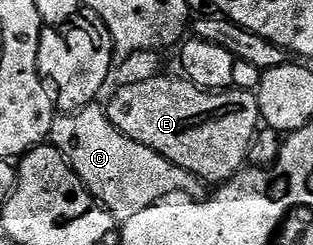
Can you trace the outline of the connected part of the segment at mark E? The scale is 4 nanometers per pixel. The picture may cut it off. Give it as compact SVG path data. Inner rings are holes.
M157 75L154 79L141 79L138 83L129 83L121 87L107 103L109 120L131 141L147 145L167 161L181 167L187 173L200 179L202 184L220 185L232 179L246 166L249 144L259 130L262 122L257 96L252 91L226 89L223 91L202 91L184 77L172 79L169 75Z

